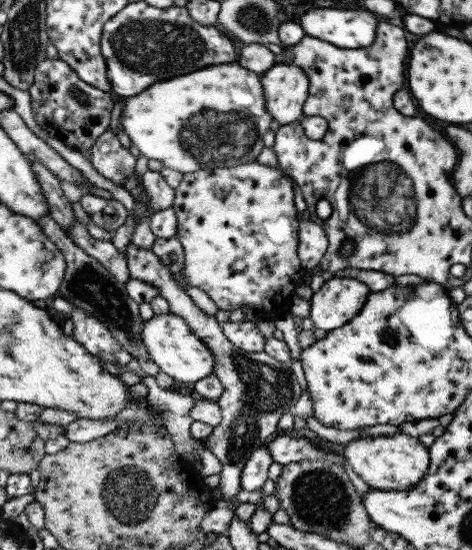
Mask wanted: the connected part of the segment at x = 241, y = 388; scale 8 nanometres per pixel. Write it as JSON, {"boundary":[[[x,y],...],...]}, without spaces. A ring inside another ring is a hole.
{"boundary":[[[133,244],[125,248],[126,267],[131,279],[148,282],[158,288],[158,295],[169,304],[169,313],[181,318],[191,332],[204,342],[214,358],[215,375],[221,383],[222,393],[215,401],[220,410],[220,421],[203,439],[205,449],[213,454],[222,466],[218,472],[220,481],[217,490],[223,500],[233,498],[240,487],[240,474],[251,452],[261,448],[261,444],[273,440],[280,433],[277,427],[279,417],[297,402],[300,395],[299,384],[291,371],[290,363],[271,358],[265,352],[244,352],[231,344],[221,332],[215,318],[207,316],[189,299],[169,274],[169,269],[150,250],[141,250]]]}

